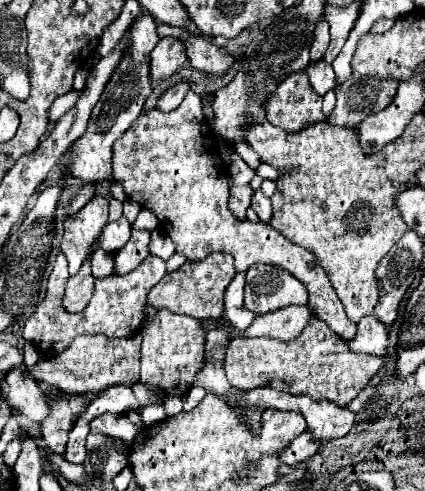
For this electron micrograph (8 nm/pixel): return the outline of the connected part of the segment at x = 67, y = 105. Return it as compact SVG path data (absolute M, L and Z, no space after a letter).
M70 90L68 94L60 96L60 98L50 106L50 122L58 122L58 120L78 102L78 98L80 98L80 92L76 92L76 90Z

